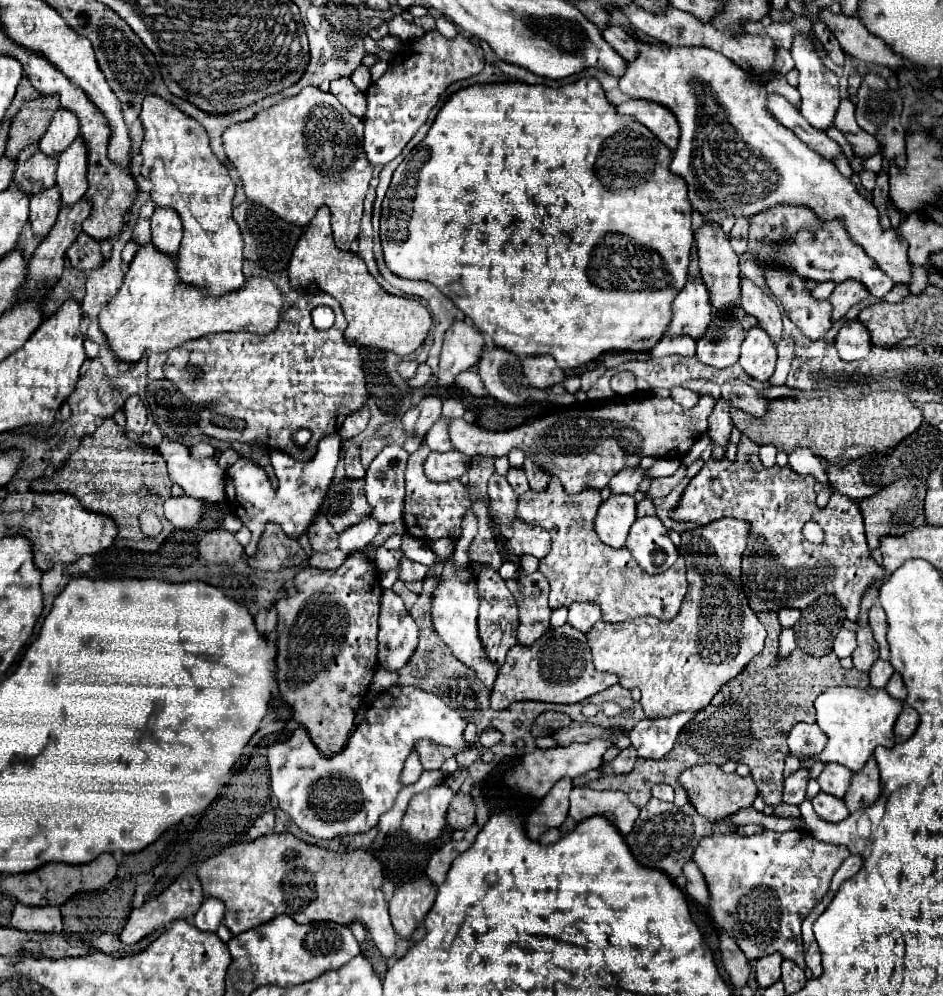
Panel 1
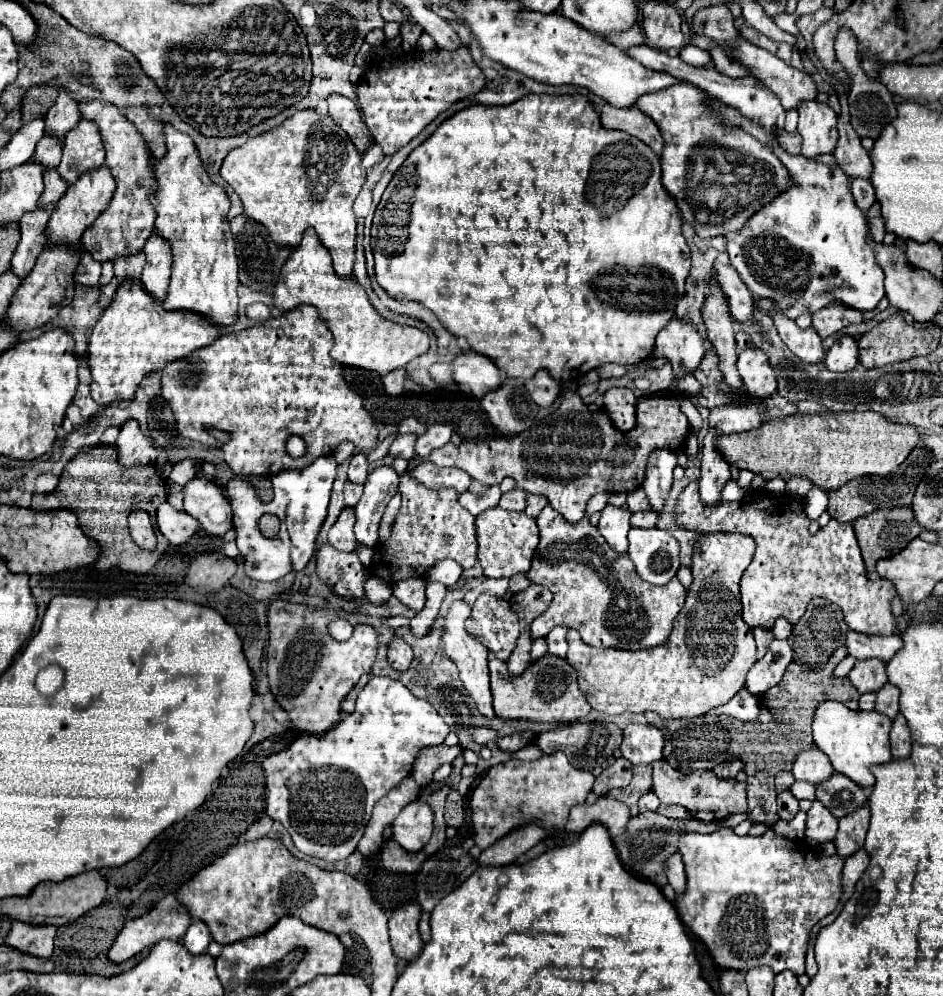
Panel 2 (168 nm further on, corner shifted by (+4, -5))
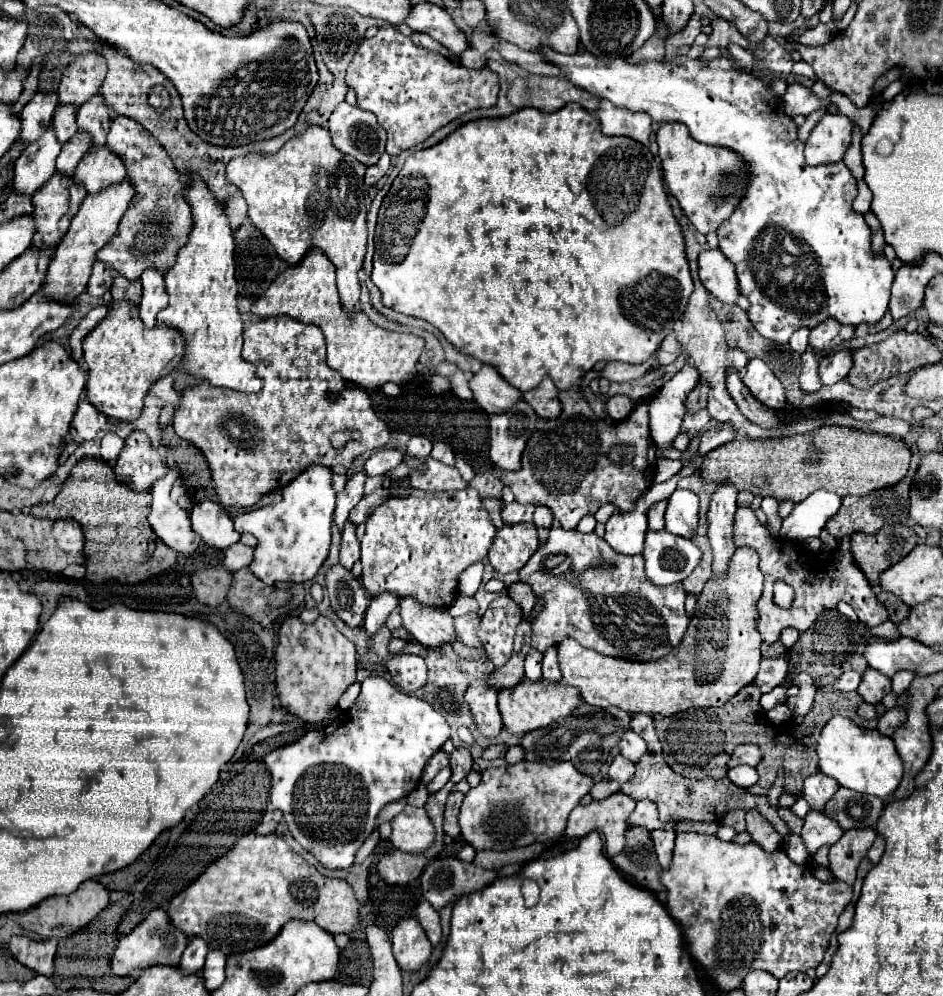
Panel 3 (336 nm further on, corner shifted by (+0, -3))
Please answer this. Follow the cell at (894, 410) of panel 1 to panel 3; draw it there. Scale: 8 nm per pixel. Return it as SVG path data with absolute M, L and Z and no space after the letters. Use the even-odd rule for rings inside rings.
M820 426L806 434L782 438L736 438L708 452L700 474L706 480L730 482L738 490L752 494L800 502L816 488L830 490L838 496L864 496L874 488L892 486L906 476L910 458L912 450L904 440L846 426Z

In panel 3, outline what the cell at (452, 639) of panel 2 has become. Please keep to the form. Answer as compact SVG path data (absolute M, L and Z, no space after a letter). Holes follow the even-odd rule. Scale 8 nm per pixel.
M484 680L482 684L472 684L466 694L464 700L472 710L474 722L480 728L480 732L484 736L496 736L502 730L502 718L498 712L498 704L496 704L496 696L498 690L486 684L488 680Z

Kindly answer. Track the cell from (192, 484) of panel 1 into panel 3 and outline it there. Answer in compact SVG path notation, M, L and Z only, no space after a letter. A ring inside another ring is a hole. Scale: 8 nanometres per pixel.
M204 498L200 504L196 504L192 508L190 520L192 528L202 536L208 546L226 550L240 540L240 534L234 530L234 522L228 510L222 508L216 500Z

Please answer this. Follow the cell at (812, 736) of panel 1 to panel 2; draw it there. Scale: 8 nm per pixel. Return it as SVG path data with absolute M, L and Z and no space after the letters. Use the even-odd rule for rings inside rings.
M812 746L810 750L798 754L792 774L796 780L810 782L810 784L818 786L824 780L828 780L834 774L834 770L832 770L832 764L826 758L826 754L822 754L816 746Z

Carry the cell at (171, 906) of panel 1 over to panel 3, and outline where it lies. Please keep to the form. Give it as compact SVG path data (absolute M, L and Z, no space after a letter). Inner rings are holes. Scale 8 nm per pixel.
M156 908L130 934L120 936L118 948L112 956L112 970L116 976L128 976L132 970L148 968L150 964L174 964L174 966L178 966L186 944L188 944L186 934L170 922L166 910Z

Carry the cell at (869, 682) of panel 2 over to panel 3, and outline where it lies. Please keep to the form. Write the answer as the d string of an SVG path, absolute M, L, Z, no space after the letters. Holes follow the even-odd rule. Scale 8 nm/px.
M866 668L862 674L862 682L858 686L858 694L864 698L868 704L878 704L882 696L892 692L892 680L878 672L876 668Z

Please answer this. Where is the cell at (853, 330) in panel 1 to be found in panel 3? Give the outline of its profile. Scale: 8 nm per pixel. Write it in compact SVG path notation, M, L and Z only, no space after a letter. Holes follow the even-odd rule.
M838 350L822 358L820 378L824 384L836 384L848 376L852 368L852 350Z

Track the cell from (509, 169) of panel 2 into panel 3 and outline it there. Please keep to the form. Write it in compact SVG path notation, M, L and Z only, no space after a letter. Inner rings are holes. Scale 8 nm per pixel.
M570 102L556 112L520 108L518 112L502 118L470 120L442 142L410 154L382 200L374 240L376 252L372 282L380 288L384 306L430 322L460 352L494 366L502 378L520 392L536 388L544 376L550 376L558 390L572 388L588 370L594 368L596 362L618 360L640 364L648 360L660 348L660 342L668 336L668 332L672 332L674 322L686 310L688 298L694 290L682 228L672 214L668 194L662 186L658 158L644 144L628 136L602 134L598 118L576 102Z

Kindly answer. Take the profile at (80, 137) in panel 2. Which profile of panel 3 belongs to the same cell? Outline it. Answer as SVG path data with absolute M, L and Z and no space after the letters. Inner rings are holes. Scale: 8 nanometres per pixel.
M94 96L90 104L82 104L78 110L76 122L78 122L78 132L86 132L92 138L92 148L102 148L106 144L106 134L110 128L110 116L114 110L104 104L102 96Z

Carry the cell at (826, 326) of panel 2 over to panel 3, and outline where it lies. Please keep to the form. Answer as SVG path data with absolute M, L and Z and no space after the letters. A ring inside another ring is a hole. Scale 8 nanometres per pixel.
M826 318L822 324L814 326L814 330L810 332L810 346L814 346L814 350L830 350L840 346L844 340L854 336L854 326L846 326L846 324L838 324L838 320L834 318Z

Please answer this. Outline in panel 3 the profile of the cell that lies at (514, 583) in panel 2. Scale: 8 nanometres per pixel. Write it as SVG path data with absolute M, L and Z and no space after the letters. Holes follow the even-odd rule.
M518 580L518 582L514 582L508 588L508 592L510 592L510 598L514 598L520 604L520 608L524 612L524 618L526 618L528 612L530 612L530 608L534 608L534 602L536 602L536 596L534 596L532 588L530 586L524 586L524 582Z

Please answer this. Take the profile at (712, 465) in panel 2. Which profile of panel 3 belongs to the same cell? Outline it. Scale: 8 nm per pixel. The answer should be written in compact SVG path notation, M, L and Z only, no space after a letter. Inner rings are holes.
M722 482L716 486L710 508L706 512L706 524L708 524L708 540L714 554L714 574L722 574L726 570L726 564L734 552L732 542L732 524L734 524L734 512L736 512L736 494L738 490L734 484Z

